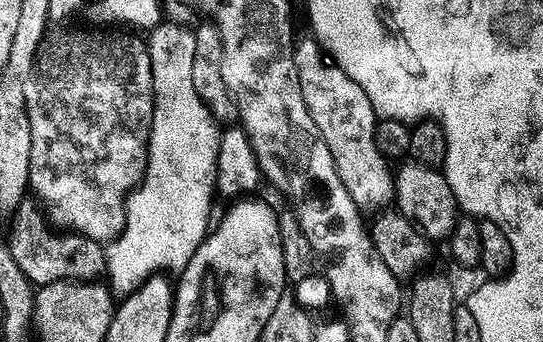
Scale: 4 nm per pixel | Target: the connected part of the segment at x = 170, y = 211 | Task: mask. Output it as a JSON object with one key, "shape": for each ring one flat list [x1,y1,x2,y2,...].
{"shape":[[163,21,152,28,150,35,153,36,148,36,147,46,149,56,151,57,151,65,153,66,153,128,149,130,149,152,145,162,145,175,142,177,141,182,130,191,129,198,125,200,125,228,117,234,116,239,108,240,104,244,107,281,112,290,121,297,130,295,132,291,142,287,153,275,170,273,169,271,180,273,187,265,187,261,191,261,191,257,195,257,195,249,199,249,199,245,211,230,209,214,213,211,213,195,215,196,215,184,217,181,217,154,221,144,221,131,219,130,217,120,213,118,213,114,207,109,203,97,199,97,199,93,195,91,195,84,191,77,191,68,193,68,195,62,195,45,197,44,196,30,192,26,184,27,181,23,175,24]]}

